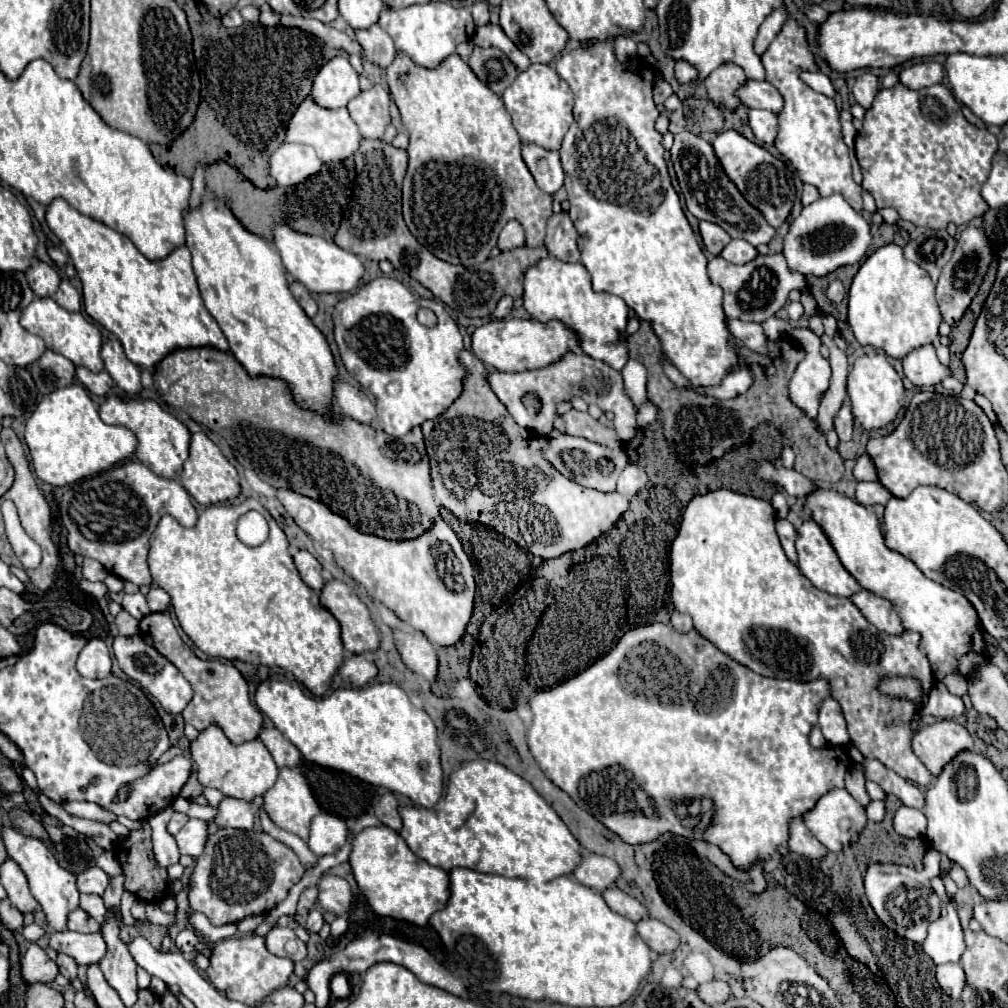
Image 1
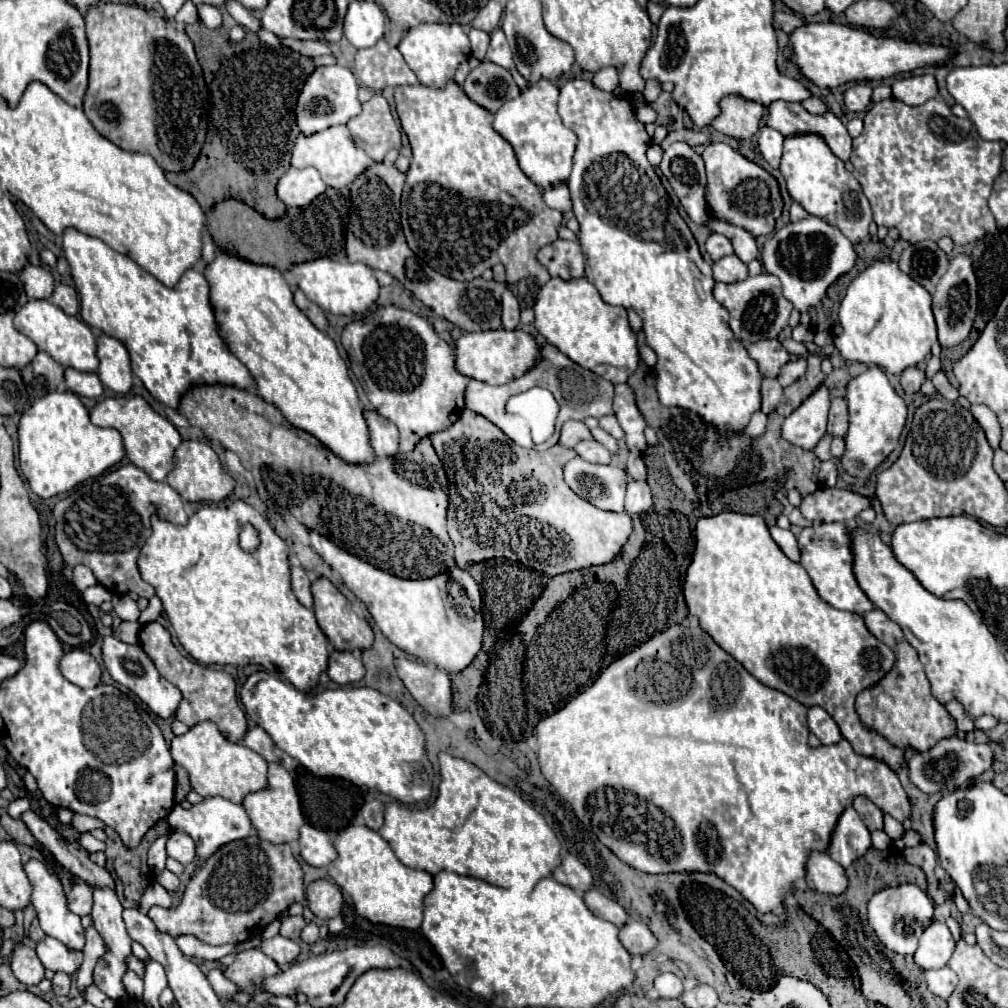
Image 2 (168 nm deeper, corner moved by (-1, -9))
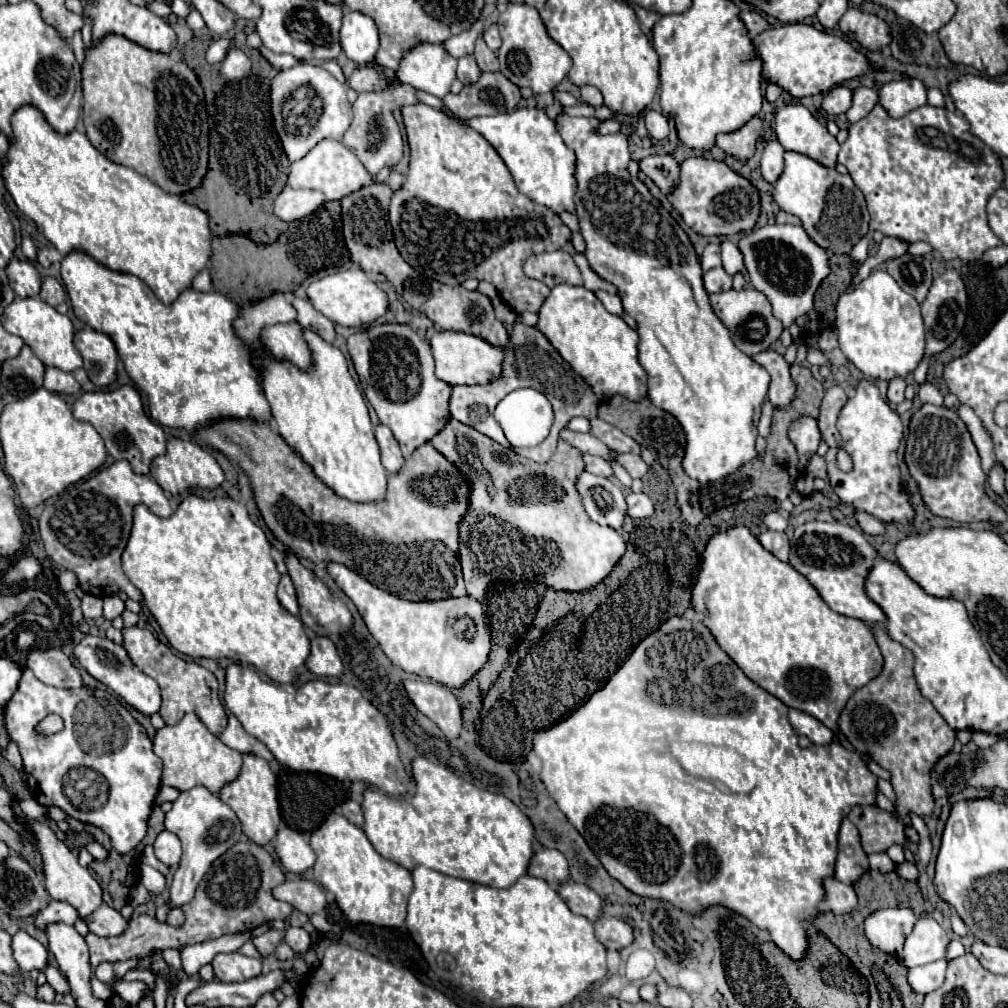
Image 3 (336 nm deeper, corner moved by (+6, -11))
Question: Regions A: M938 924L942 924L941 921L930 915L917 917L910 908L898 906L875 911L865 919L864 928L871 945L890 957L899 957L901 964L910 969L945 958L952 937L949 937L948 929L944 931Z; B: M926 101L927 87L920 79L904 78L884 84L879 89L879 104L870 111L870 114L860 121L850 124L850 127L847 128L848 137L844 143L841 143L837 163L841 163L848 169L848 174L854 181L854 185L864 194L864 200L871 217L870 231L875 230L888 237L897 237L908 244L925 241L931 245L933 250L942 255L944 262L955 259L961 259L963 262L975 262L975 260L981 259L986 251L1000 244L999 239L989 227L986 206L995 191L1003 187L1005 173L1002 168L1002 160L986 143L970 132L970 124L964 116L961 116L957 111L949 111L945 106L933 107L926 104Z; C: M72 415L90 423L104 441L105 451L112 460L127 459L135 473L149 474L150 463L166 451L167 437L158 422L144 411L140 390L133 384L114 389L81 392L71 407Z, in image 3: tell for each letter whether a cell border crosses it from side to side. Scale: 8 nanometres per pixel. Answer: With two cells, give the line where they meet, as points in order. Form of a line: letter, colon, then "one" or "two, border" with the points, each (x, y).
A: two, border (918, 917), (903, 942), (899, 957)
B: two, border (878, 104), (894, 118), (903, 116), (910, 110), (925, 104)
C: one

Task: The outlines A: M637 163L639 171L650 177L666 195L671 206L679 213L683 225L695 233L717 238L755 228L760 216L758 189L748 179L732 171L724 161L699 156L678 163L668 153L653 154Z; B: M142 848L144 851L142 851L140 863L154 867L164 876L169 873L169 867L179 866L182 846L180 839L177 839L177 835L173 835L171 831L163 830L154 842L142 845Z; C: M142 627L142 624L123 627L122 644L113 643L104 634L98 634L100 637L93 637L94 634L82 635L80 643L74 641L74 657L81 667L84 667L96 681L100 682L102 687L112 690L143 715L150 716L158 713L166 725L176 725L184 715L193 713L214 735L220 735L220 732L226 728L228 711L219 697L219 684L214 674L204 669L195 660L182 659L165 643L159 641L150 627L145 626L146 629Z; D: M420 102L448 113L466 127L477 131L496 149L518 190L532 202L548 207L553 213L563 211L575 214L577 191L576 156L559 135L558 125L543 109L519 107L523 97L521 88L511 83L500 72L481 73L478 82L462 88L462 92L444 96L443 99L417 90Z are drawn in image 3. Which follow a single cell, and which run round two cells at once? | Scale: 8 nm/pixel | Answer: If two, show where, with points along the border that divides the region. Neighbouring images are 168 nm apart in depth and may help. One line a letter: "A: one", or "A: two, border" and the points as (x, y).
A: two, border (679, 163), (677, 179), (671, 189), (665, 194)
B: two, border (152, 843), (153, 853), (168, 867)
C: two, border (121, 644), (127, 656), (159, 687), (160, 703), (158, 712)
D: two, border (441, 99), (450, 111), (462, 118), (510, 112), (518, 107)

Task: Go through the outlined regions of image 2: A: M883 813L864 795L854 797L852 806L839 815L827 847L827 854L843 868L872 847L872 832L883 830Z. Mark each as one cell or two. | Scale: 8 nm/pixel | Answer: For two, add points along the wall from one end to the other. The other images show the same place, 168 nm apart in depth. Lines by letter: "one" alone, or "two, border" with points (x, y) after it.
A: two, border (852, 806), (864, 825), (871, 832)

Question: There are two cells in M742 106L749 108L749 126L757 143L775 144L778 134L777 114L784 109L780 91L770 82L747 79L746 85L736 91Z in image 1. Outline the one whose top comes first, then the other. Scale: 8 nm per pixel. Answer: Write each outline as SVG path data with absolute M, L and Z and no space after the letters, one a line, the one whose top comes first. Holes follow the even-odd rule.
M747 79L746 85L736 91L742 106L749 109L763 109L780 114L784 109L784 100L780 91L770 82Z
M749 109L749 126L752 128L757 143L761 145L775 144L778 134L777 115L763 109Z

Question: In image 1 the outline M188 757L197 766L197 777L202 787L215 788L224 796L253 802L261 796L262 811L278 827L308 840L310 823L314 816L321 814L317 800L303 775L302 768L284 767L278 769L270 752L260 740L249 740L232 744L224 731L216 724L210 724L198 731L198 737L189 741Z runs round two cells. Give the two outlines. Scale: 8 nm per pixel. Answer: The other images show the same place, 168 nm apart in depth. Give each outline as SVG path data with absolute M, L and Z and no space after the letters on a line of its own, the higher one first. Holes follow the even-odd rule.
M210 724L204 730L199 730L198 737L189 741L188 757L191 759L192 764L197 766L197 777L202 787L215 788L215 790L222 792L225 797L230 796L231 798L238 798L252 803L254 798L262 796L267 790L270 790L278 779L278 766L276 766L264 743L256 739L242 742L242 744L232 744L228 737L224 735L224 731L216 724Z
M284 767L279 769L278 779L274 783L274 786L267 790L265 794L262 794L262 811L266 812L270 817L270 820L278 827L297 834L304 841L308 840L310 832L310 823L314 816L321 814L321 809L317 800L312 795L311 788L309 788L308 782L303 775L302 768L289 768Z

